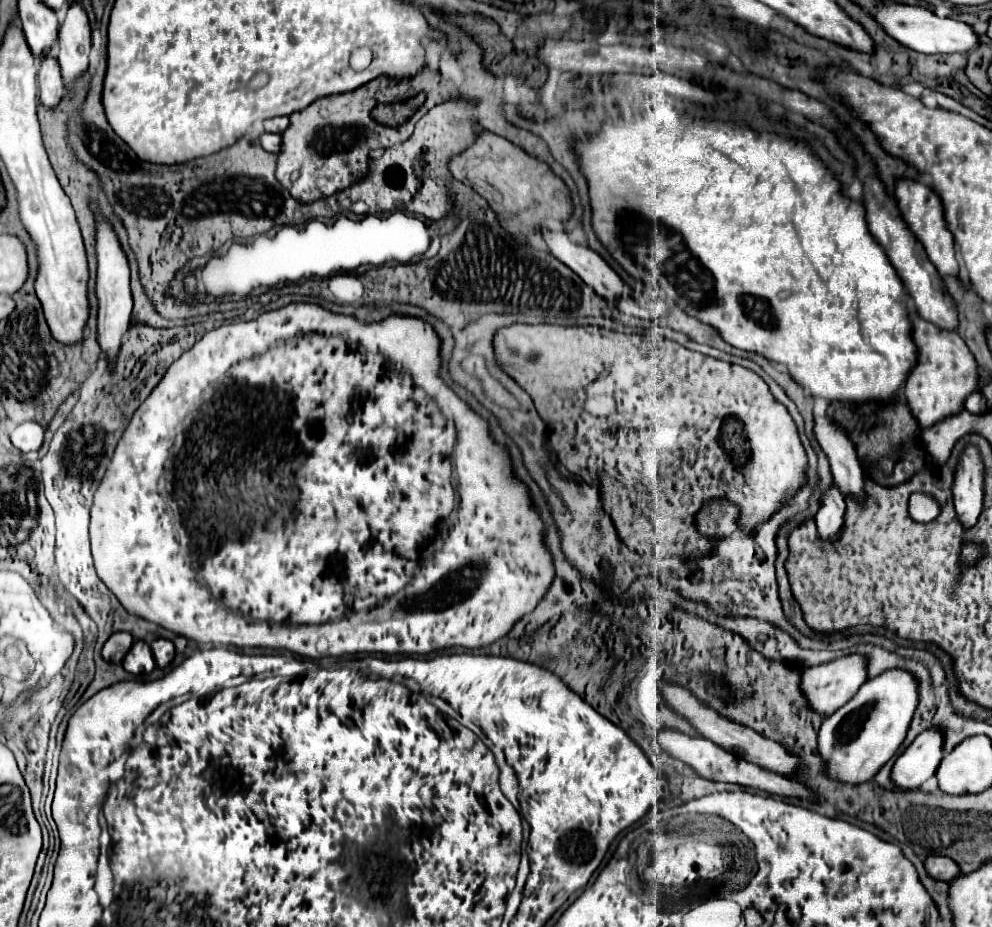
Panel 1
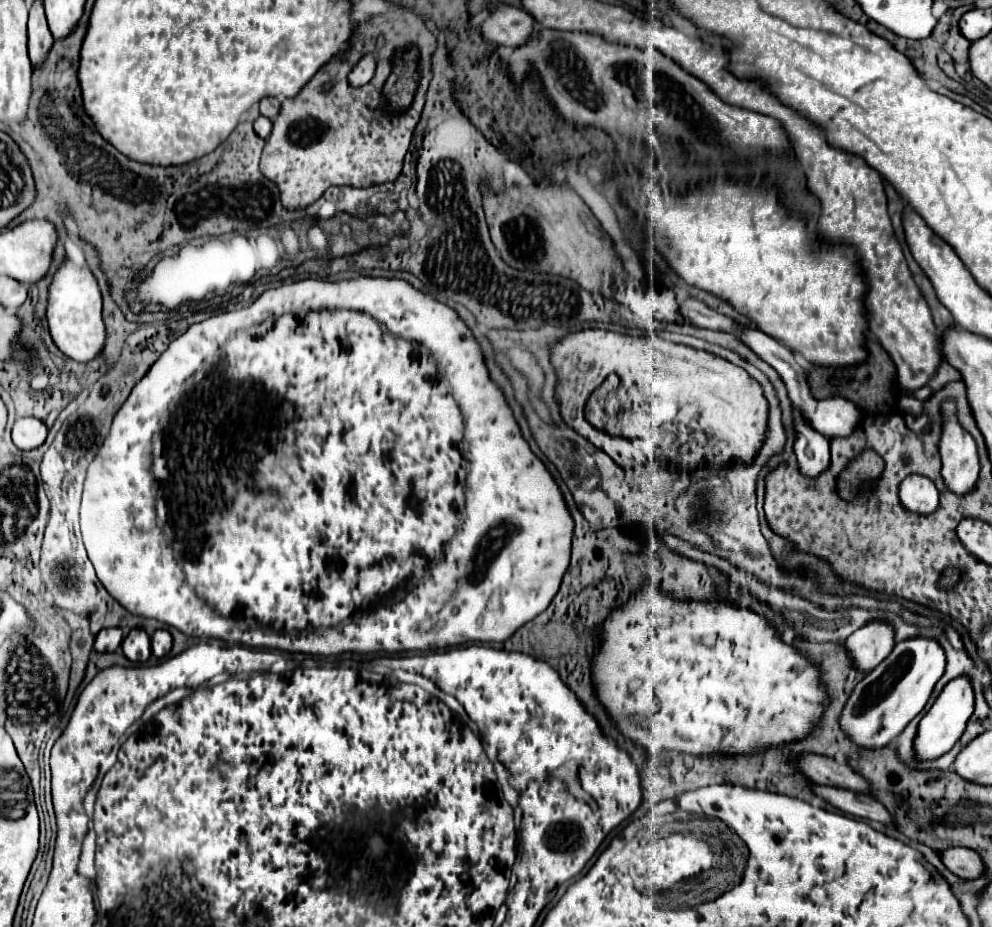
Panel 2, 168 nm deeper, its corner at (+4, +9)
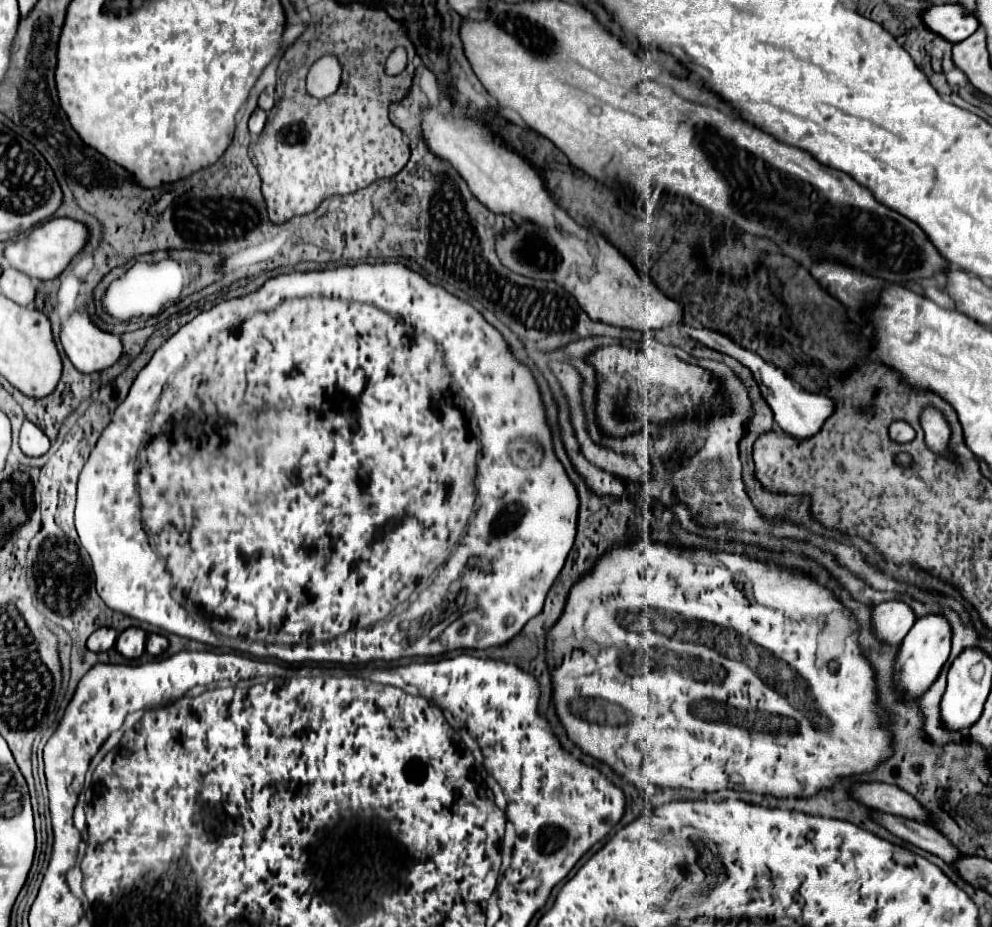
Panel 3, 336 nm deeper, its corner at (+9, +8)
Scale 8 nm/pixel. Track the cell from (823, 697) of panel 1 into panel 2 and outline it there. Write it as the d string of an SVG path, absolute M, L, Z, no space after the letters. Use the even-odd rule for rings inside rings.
M872 620L846 640L846 650L856 668L870 672L892 652L894 644L894 626L888 620Z

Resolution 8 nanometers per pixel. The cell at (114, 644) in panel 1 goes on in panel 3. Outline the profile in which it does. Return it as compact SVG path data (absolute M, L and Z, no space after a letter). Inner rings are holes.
M101 627L97 629L89 639L87 639L87 649L89 651L109 651L113 645L115 645L115 639L117 639L117 633L115 629L109 629L109 627Z

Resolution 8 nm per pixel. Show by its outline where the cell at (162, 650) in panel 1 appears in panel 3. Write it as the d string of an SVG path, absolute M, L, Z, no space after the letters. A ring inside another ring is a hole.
M153 633L149 635L147 639L147 653L149 655L161 655L165 649L167 649L167 637L165 635L159 635L159 633Z

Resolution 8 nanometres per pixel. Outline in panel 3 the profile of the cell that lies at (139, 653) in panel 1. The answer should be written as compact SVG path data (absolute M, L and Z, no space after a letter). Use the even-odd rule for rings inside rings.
M129 627L127 631L123 631L117 637L117 651L127 657L127 659L139 659L145 653L145 641L147 641L147 633L139 627Z

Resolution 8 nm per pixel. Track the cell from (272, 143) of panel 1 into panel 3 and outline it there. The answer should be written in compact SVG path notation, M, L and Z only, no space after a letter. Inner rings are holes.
M255 109L255 113L249 119L249 131L253 137L259 137L259 133L265 127L265 121L267 121L267 113L263 109Z

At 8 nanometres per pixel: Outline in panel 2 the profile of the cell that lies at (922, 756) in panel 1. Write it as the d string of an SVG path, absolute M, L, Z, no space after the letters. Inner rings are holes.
M958 676L950 680L940 692L940 696L936 698L936 702L932 704L932 708L928 710L928 714L920 722L918 736L914 740L914 750L916 750L918 760L932 760L946 754L964 734L964 728L972 716L972 708L974 708L974 690L968 676ZM926 730L932 730L932 734L928 734Z

